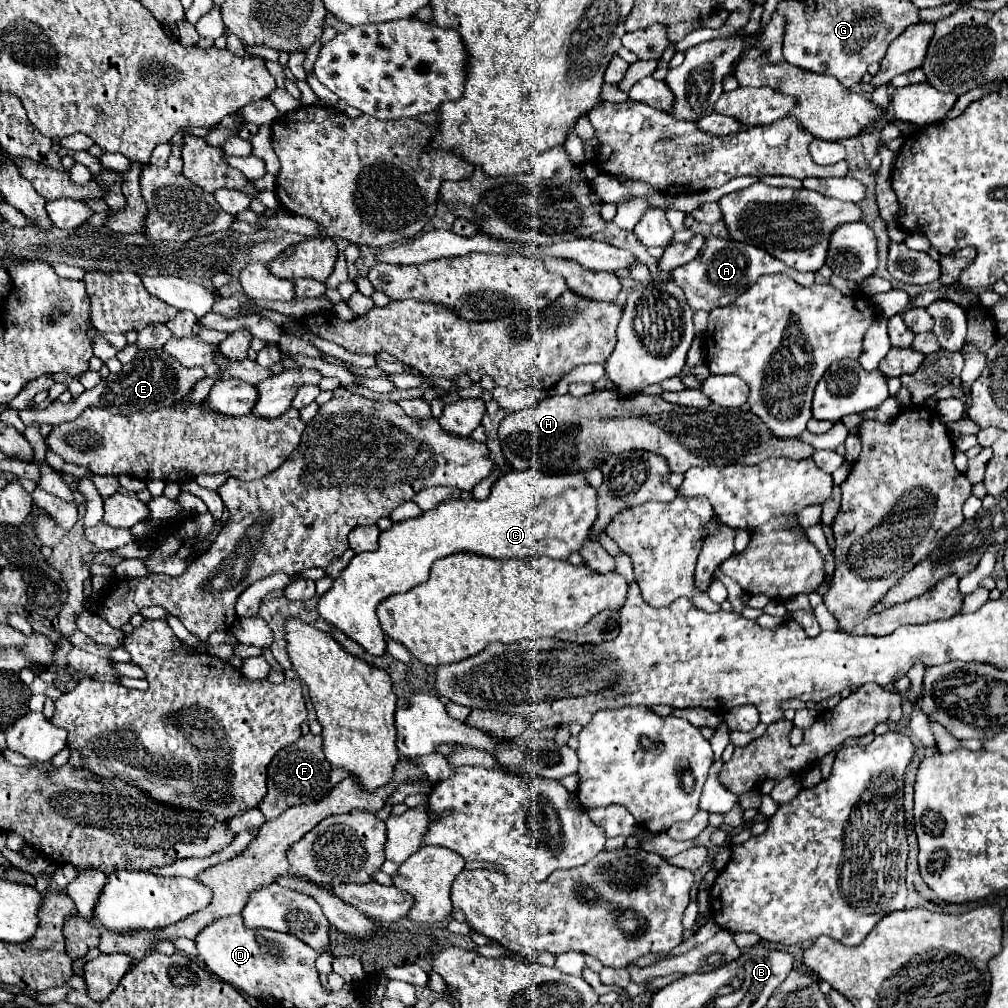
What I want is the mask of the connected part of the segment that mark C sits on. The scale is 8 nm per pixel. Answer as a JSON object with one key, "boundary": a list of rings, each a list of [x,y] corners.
{"boundary":[[[510,470],[500,476],[486,500],[450,500],[442,502],[438,508],[424,512],[418,518],[394,522],[388,530],[380,532],[380,546],[374,552],[356,554],[342,574],[334,580],[332,588],[320,596],[316,610],[318,614],[342,630],[348,638],[358,642],[368,654],[384,656],[386,636],[382,634],[380,622],[376,618],[376,606],[392,594],[408,592],[410,586],[426,582],[434,560],[446,558],[458,552],[472,552],[478,556],[488,556],[496,560],[504,558],[540,558],[548,556],[552,560],[568,560],[572,552],[580,552],[588,542],[590,528],[598,518],[596,490],[590,488],[586,474],[542,474],[540,470]]]}

